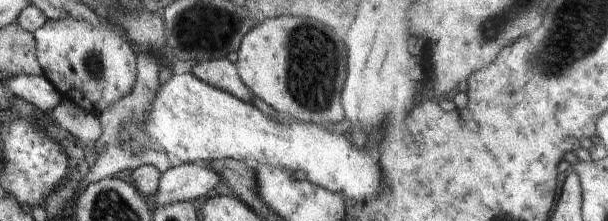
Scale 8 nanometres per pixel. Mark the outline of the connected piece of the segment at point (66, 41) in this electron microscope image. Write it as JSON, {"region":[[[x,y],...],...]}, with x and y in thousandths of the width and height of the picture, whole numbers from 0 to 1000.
{"region":[[[109,72],[97,90],[79,90],[53,158],[59,199],[61,281],[77,330],[86,385],[143,507],[156,520],[173,507],[188,462],[215,416],[224,357],[224,253],[215,190],[189,118],[153,118],[148,100]]]}

